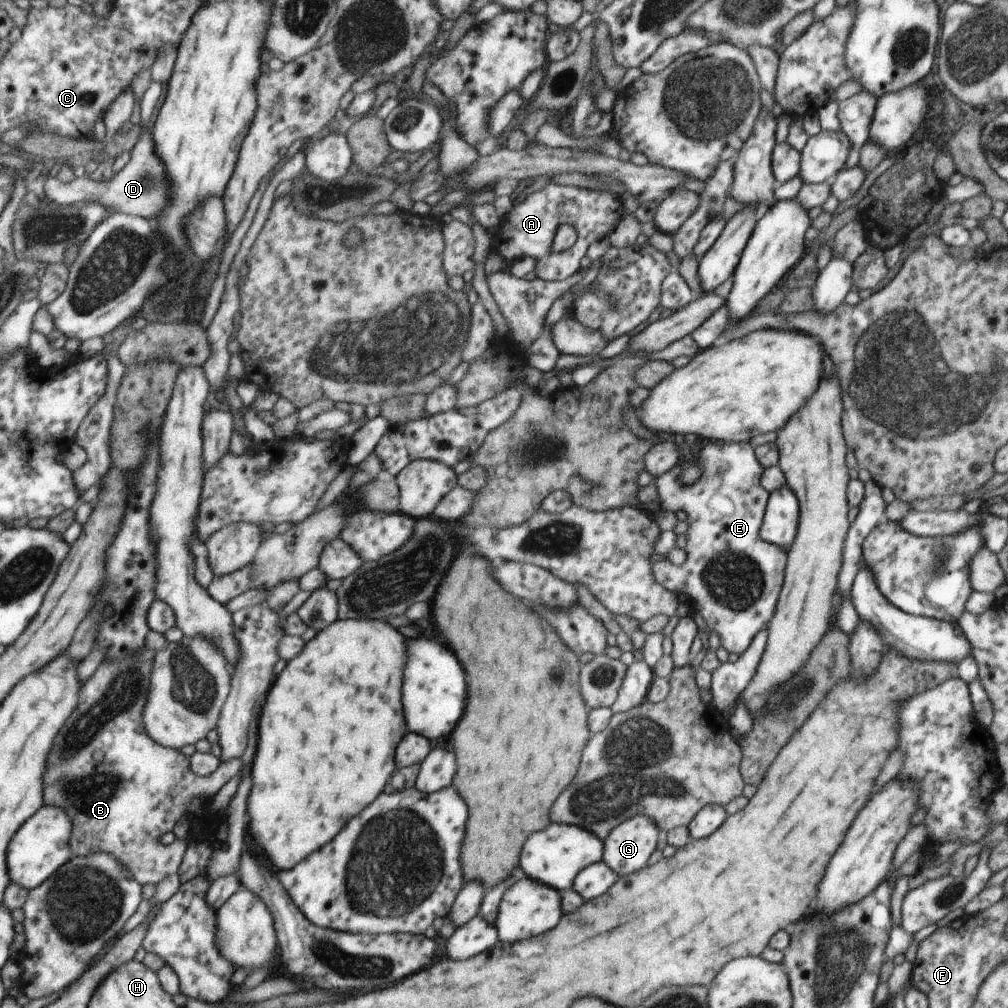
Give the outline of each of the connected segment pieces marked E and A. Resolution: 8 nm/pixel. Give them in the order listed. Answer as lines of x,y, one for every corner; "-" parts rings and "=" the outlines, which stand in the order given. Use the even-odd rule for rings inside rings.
710,441
700,451
694,460
702,466
702,476
692,486
682,486
678,476
687,461
677,464
655,478
658,484
658,499
665,510
677,512
683,510
688,515
688,533
685,535
686,562
680,566
669,560
654,562
654,580
662,584
666,590
674,594
688,594
692,606
700,608
700,614
709,630
720,637
721,646
727,652
742,654
753,645
754,639
770,623
780,599
781,589
784,587
785,571
788,569
788,552
778,544
762,540
761,528
764,526
765,511
768,510
768,492
760,486
760,476
764,472
762,464
756,460
754,448
748,442
716,444
=
549,183
541,190
532,192
529,196
526,196
524,202
518,204
514,210
511,209
505,215
504,219
502,219
502,225
506,228
506,236
510,236
508,242
503,245
503,253
506,257
513,255
516,257
516,260
520,260
526,256
534,258
536,260
535,271
538,278
545,281
560,282
561,280
569,279
580,268
580,260
586,256
588,246
592,242
598,242
606,234
610,234
614,230
614,227
616,227
618,220
620,220
620,202
610,192
-
560,224
572,224
576,228
578,240
568,250
552,252
550,248
552,248
552,242
556,233
559,231
558,226

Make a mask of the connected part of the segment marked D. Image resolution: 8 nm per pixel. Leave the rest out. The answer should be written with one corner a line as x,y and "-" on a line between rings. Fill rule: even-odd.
146,132
142,140
139,138
131,156
126,166
108,181
99,180
96,175
93,175
78,177
72,184
64,184
58,177
49,175
44,185
45,195
52,200
54,207
90,200
90,202
98,202
98,205
103,207
111,208
114,213
156,218
156,214
160,214
162,208
166,208
168,204
170,182
168,182
166,166
156,154
156,144
150,132

